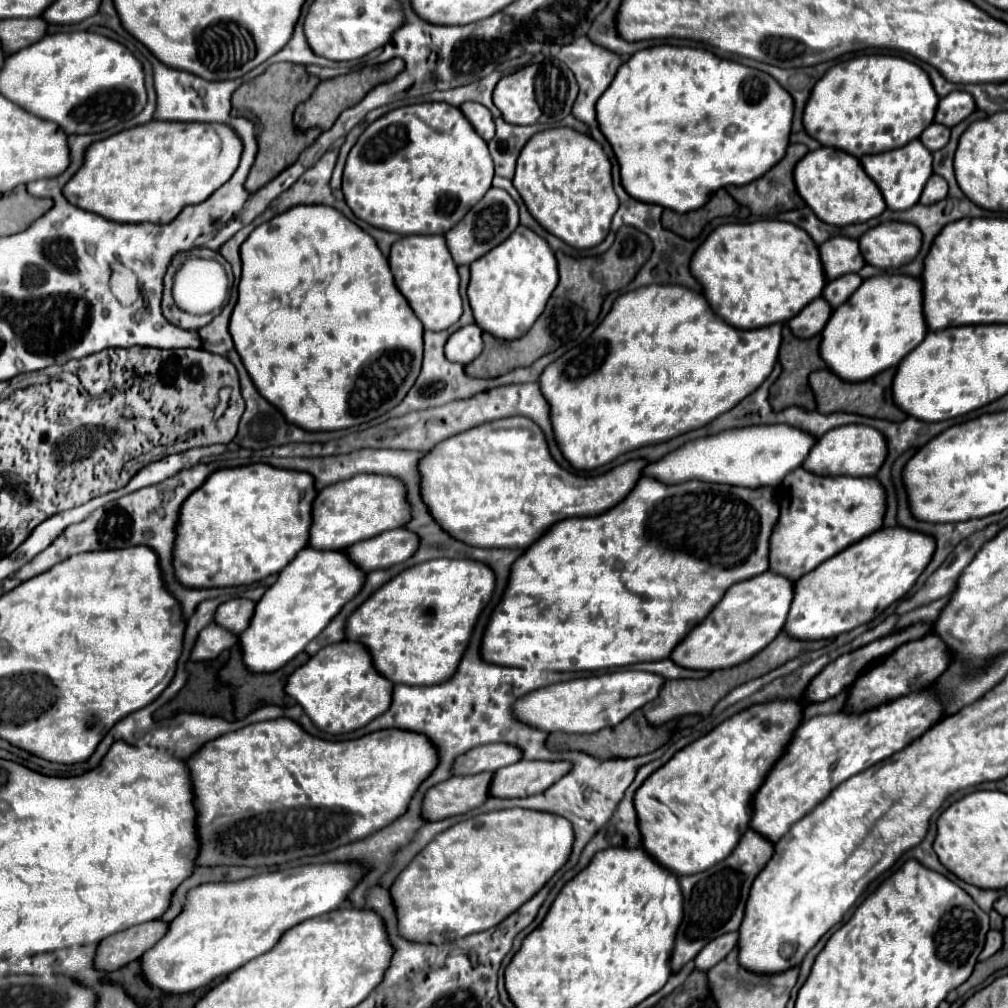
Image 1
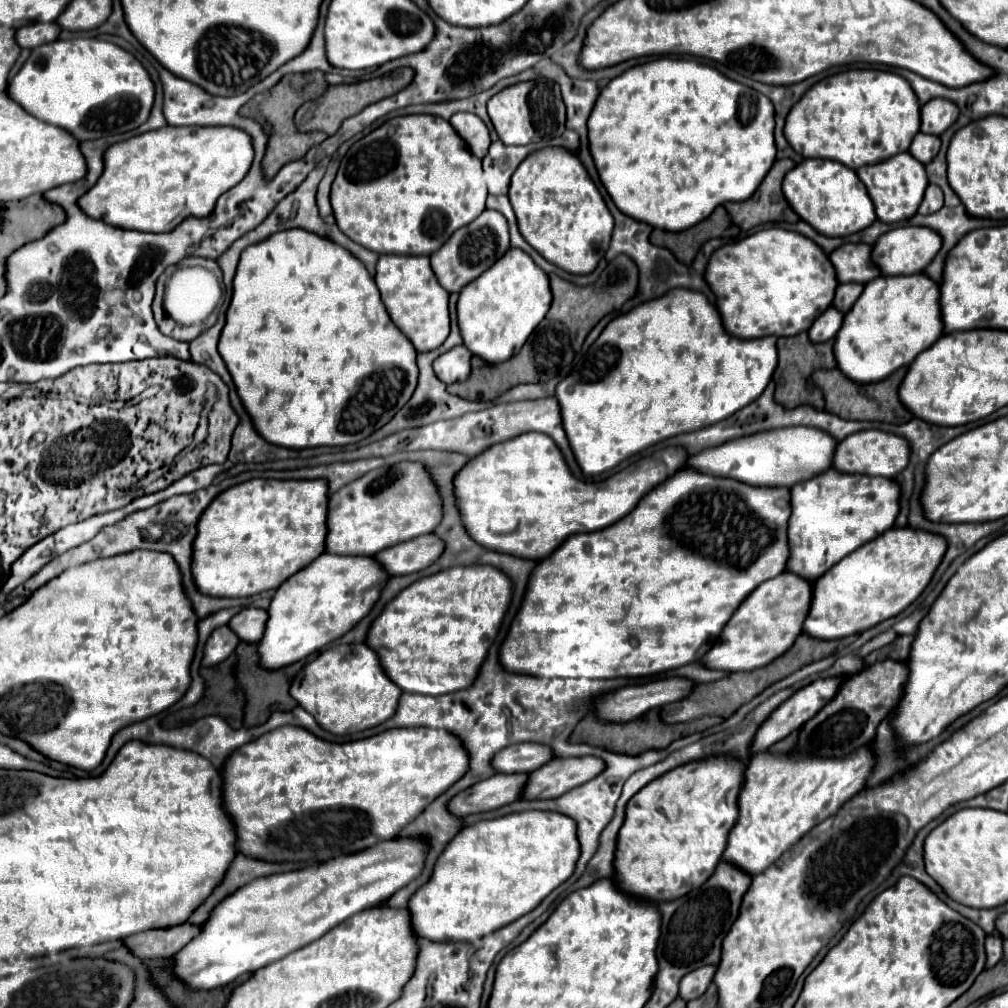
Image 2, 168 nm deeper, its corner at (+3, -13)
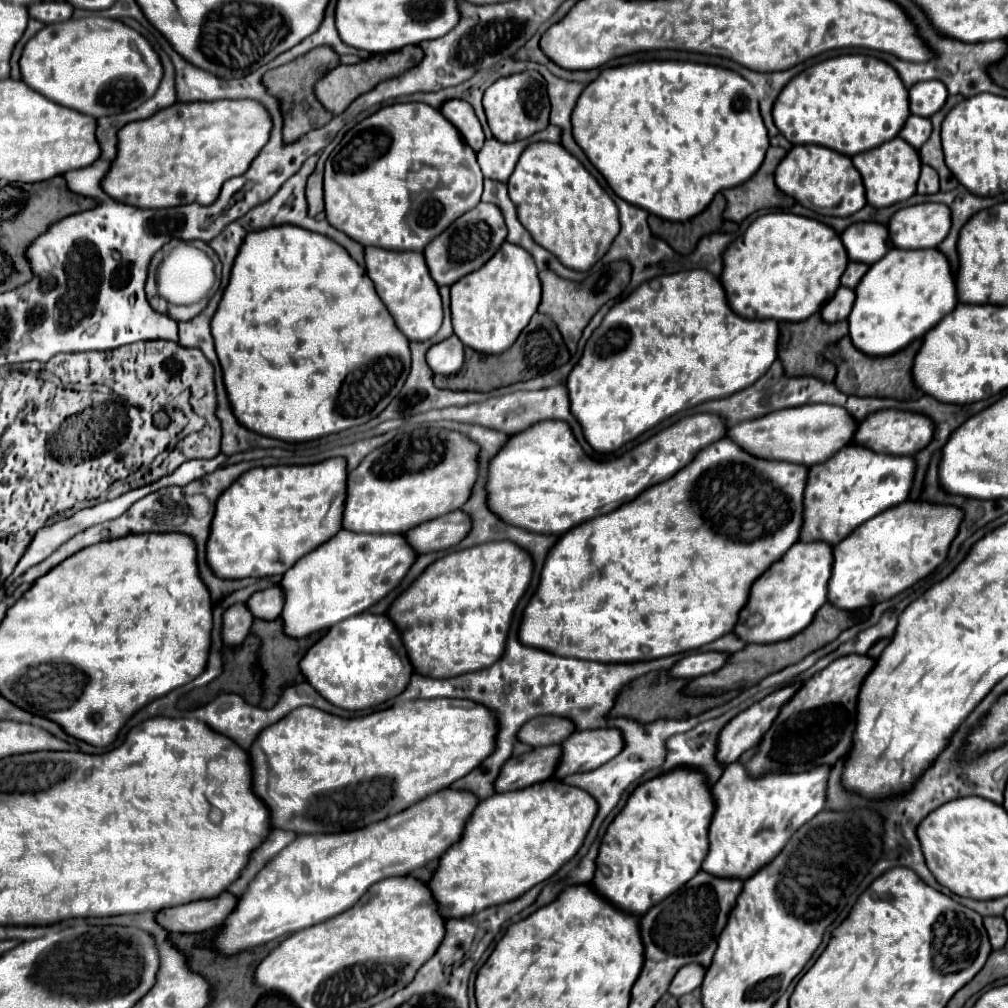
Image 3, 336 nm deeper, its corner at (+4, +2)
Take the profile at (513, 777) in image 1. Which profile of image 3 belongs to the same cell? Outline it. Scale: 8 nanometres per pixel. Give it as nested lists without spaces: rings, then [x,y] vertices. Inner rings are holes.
[[[614,727],[574,731],[562,743],[562,759],[556,777],[564,779],[578,771],[592,771],[622,751],[622,733]]]

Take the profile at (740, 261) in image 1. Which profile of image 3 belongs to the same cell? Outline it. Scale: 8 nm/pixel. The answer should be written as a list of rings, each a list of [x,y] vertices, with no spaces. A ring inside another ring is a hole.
[[[766,213],[726,249],[720,281],[730,307],[742,317],[804,321],[834,297],[846,265],[846,249],[832,227],[802,215]]]

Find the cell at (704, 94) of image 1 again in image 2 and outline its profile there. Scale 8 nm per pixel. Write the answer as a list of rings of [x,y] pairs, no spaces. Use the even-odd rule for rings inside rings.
[[[659,58],[659,60],[651,60],[645,64],[637,64],[629,70],[625,70],[623,74],[619,74],[617,78],[613,78],[599,94],[595,108],[589,116],[589,150],[593,154],[597,172],[601,176],[603,186],[607,188],[609,196],[613,198],[615,206],[625,212],[627,216],[633,216],[635,220],[647,222],[655,228],[663,228],[669,232],[681,232],[687,230],[695,224],[699,224],[701,220],[705,220],[715,206],[723,204],[723,202],[741,202],[747,200],[763,182],[763,178],[767,176],[767,172],[771,170],[775,156],[777,156],[777,146],[775,146],[775,138],[773,138],[773,130],[775,130],[775,106],[773,102],[755,92],[749,90],[747,86],[719,74],[715,68],[711,66],[703,66],[697,64],[693,60],[671,60],[671,58]]]

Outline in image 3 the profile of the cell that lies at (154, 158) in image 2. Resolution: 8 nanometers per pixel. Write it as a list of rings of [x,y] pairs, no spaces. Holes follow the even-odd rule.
[[[222,99],[222,101],[206,101],[206,103],[198,103],[198,101],[192,101],[192,103],[174,103],[166,109],[160,109],[156,111],[152,117],[148,119],[142,119],[142,121],[132,121],[128,125],[124,125],[120,131],[118,131],[118,155],[112,163],[112,169],[108,171],[108,175],[104,177],[102,181],[102,189],[114,197],[116,201],[122,201],[122,203],[128,203],[128,205],[134,205],[134,207],[142,207],[142,209],[164,209],[164,207],[176,207],[176,205],[186,205],[186,203],[202,203],[202,205],[210,205],[218,199],[218,193],[222,189],[222,183],[232,179],[232,177],[238,177],[238,175],[244,175],[250,167],[250,163],[256,159],[256,155],[262,151],[262,147],[268,143],[270,139],[270,129],[272,129],[272,121],[270,121],[270,115],[268,111],[254,99]]]

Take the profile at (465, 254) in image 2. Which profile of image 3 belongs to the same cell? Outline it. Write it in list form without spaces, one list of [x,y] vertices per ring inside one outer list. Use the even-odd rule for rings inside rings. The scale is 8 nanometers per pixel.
[[[478,203],[474,209],[464,213],[450,225],[438,239],[434,239],[424,249],[424,259],[430,271],[430,277],[436,281],[438,287],[452,285],[464,275],[480,269],[506,241],[506,225],[502,211],[490,203]]]

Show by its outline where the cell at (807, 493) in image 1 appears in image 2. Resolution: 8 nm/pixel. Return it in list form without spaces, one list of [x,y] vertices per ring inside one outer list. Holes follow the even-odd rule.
[[[829,468],[791,488],[791,510],[787,570],[805,580],[817,580],[841,558],[893,526],[899,512],[899,486],[895,480],[849,476]]]

